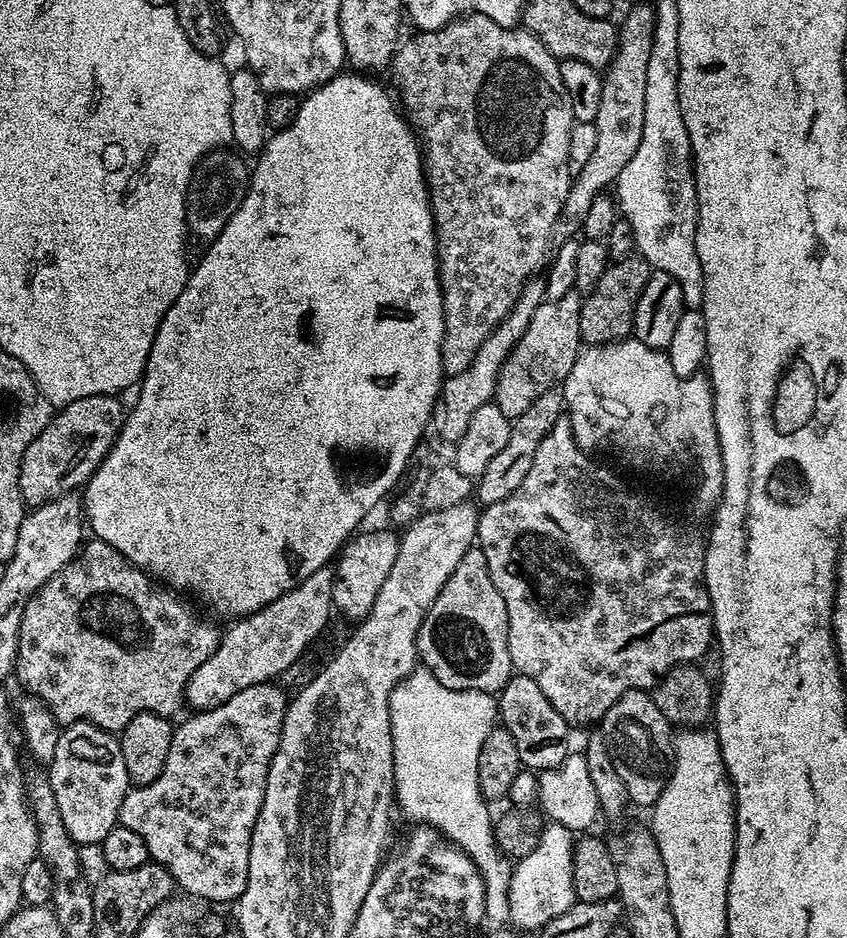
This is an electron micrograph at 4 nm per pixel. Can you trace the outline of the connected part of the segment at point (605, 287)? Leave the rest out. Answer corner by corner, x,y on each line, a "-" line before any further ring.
639,254
609,263
602,278
598,278
598,286
583,297
580,306
580,338
585,345
613,344
616,340
627,340
632,336
634,310
653,271
652,265

